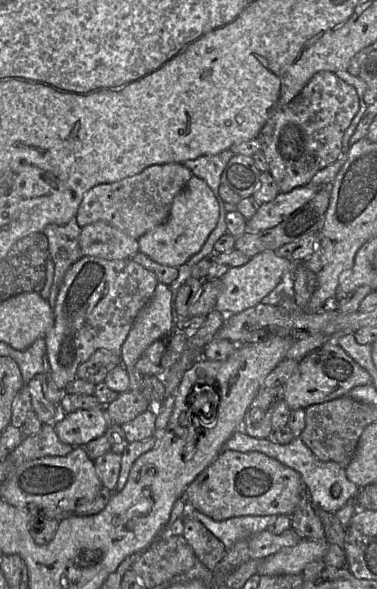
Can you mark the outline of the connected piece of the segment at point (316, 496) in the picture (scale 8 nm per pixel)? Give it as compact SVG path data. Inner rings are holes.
M239 429L227 440L224 448L242 453L263 453L299 473L315 510L335 514L349 501L355 500L360 490L357 485L348 480L344 466L336 462L322 462L318 460L300 438L294 438L287 445L280 445L274 442L272 437L267 439L253 438L247 435L242 429ZM335 484L341 487L341 494L337 498L334 498L331 494L331 488Z

